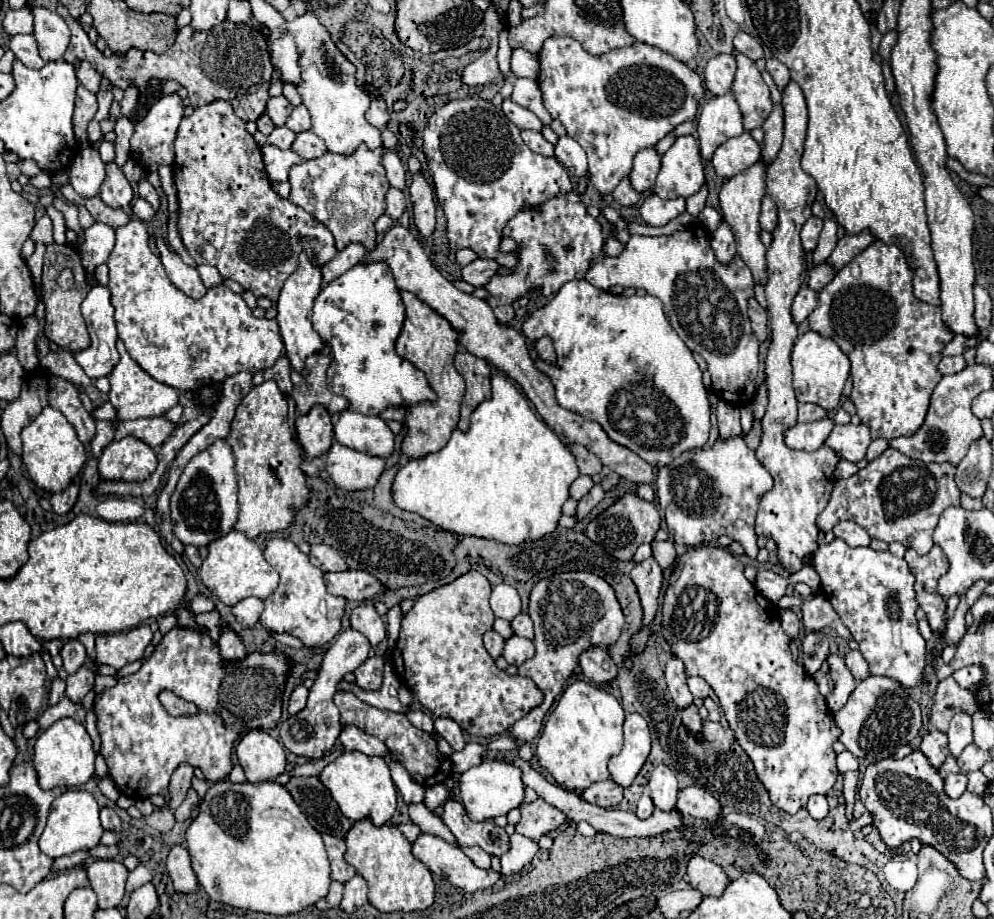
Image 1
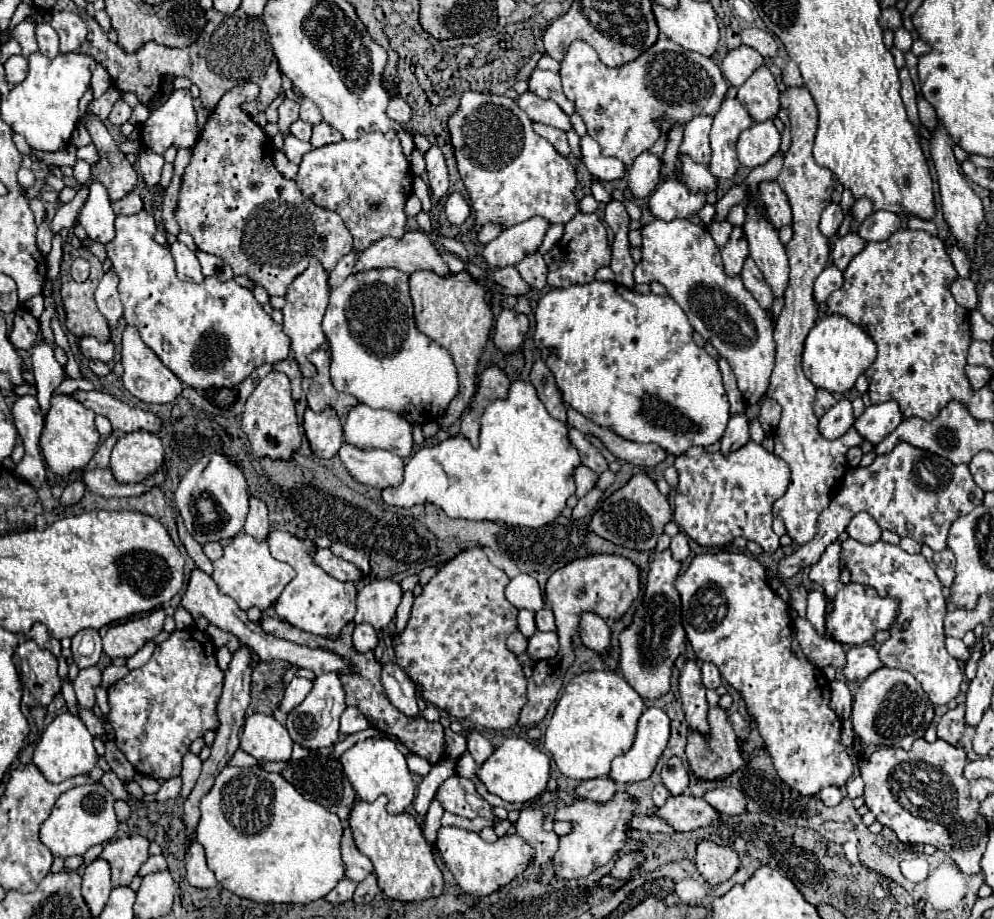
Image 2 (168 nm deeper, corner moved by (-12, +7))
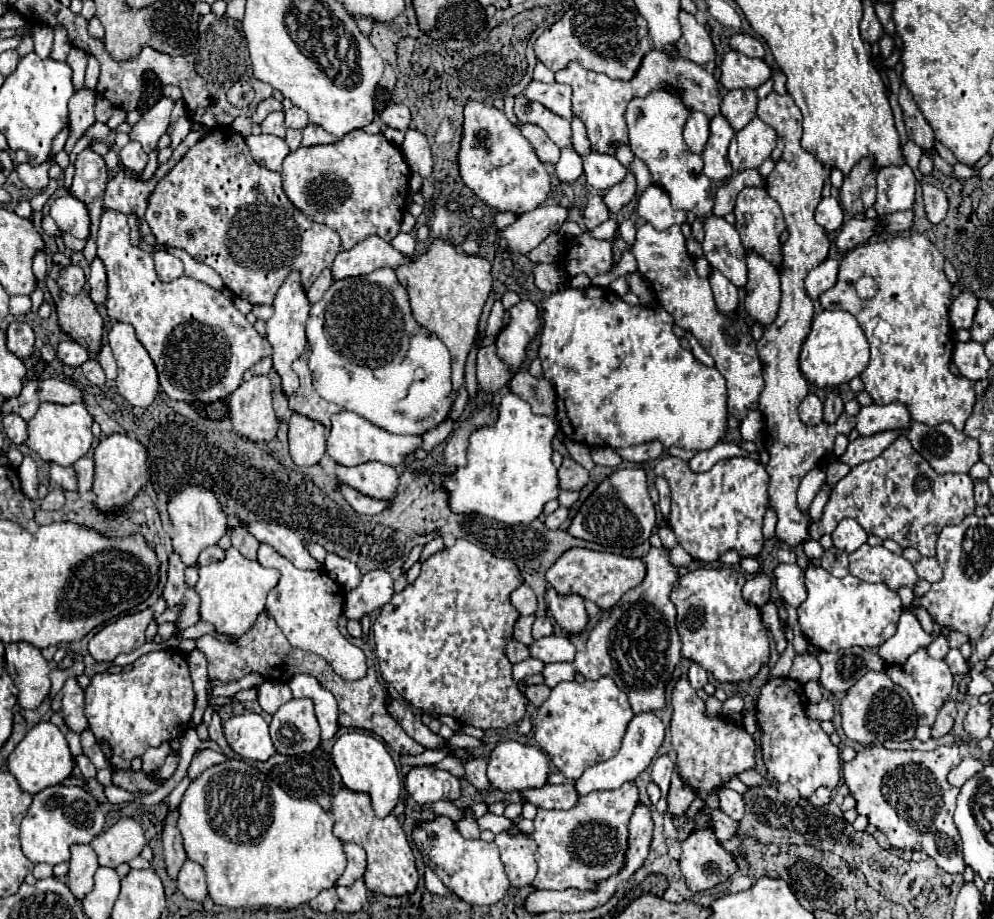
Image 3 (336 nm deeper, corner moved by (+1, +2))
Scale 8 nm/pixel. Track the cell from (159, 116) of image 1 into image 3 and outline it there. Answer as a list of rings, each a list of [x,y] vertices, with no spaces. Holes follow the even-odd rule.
[[[161,98],[151,110],[147,110],[141,120],[133,126],[131,130],[131,140],[141,142],[145,152],[151,152],[157,144],[157,140],[167,132],[169,122],[171,122],[171,110],[173,110],[173,100],[171,98]]]

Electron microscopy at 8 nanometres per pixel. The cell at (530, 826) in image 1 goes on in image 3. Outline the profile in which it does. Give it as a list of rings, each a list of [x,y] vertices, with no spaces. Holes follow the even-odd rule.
[[[517,830],[517,834],[501,832],[497,834],[495,844],[501,852],[501,860],[509,882],[517,888],[531,884],[537,874],[537,862],[535,862],[537,844],[533,842],[533,838],[521,830]]]

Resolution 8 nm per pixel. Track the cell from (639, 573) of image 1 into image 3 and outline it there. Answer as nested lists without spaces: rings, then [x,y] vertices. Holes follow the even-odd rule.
[[[651,548],[643,562],[647,566],[645,580],[629,590],[601,618],[601,622],[589,634],[585,652],[577,652],[573,662],[545,664],[543,678],[549,688],[555,688],[563,680],[573,680],[575,672],[581,672],[589,680],[611,676],[629,696],[635,714],[665,706],[665,686],[681,660],[681,640],[675,628],[675,606],[669,600],[671,586],[679,578],[679,572],[669,562],[667,548]]]

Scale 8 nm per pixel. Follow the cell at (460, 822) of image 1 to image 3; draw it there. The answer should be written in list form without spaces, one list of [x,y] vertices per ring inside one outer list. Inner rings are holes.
[[[415,766],[405,778],[409,796],[421,806],[443,800],[443,788],[447,782],[451,784],[451,800],[459,798],[461,796],[459,780],[455,776],[451,776],[449,772],[437,770],[433,766]]]

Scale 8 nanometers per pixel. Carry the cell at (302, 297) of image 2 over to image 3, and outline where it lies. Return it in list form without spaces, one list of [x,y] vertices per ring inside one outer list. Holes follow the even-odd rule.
[[[293,270],[287,280],[281,284],[277,296],[275,296],[275,302],[273,302],[273,316],[267,320],[267,340],[271,342],[273,346],[273,370],[279,372],[281,380],[283,380],[283,392],[287,396],[291,396],[297,388],[299,388],[299,378],[297,374],[291,370],[291,364],[303,354],[305,350],[305,344],[307,344],[307,338],[305,338],[305,322],[309,318],[309,310],[311,310],[311,304],[307,300],[307,294],[301,286],[301,274],[297,274],[297,270]]]

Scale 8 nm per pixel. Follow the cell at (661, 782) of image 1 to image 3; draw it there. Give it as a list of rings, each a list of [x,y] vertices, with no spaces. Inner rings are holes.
[[[659,756],[655,758],[651,766],[651,780],[661,788],[661,794],[667,796],[669,782],[671,782],[671,772],[673,772],[673,758],[671,756]]]

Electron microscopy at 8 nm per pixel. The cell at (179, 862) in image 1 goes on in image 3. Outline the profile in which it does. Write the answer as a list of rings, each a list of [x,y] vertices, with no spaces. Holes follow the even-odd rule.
[[[185,860],[179,870],[179,876],[177,876],[177,888],[189,900],[203,900],[207,896],[205,870],[197,862]]]

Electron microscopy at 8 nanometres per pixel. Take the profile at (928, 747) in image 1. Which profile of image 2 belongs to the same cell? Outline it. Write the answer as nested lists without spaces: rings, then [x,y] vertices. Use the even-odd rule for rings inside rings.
[[[958,703],[954,709],[950,709],[948,713],[942,715],[942,719],[938,721],[938,737],[956,745],[962,735],[964,735],[964,727],[966,727],[966,721],[964,721],[964,711],[966,711],[966,705],[964,703]]]

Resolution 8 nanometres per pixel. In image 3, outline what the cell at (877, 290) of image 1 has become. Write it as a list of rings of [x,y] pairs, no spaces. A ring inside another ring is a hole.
[[[923,234],[865,242],[845,254],[837,284],[823,292],[819,302],[825,310],[851,312],[851,304],[857,306],[855,318],[871,346],[871,360],[861,372],[861,380],[873,404],[901,402],[917,422],[927,426],[951,422],[957,430],[963,430],[967,418],[973,414],[975,384],[949,372],[955,344],[947,314],[951,282],[943,272],[943,260],[945,256]],[[863,276],[871,276],[879,286],[877,294],[869,300],[859,298],[855,292],[855,282]],[[879,320],[885,320],[893,328],[887,342],[881,342],[873,334]]]

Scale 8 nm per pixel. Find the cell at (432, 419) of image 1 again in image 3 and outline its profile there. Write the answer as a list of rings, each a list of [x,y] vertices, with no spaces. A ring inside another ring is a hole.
[[[435,240],[429,250],[409,266],[399,266],[397,280],[407,288],[413,318],[431,336],[437,336],[451,352],[451,382],[459,390],[465,376],[465,360],[477,336],[481,310],[491,292],[491,264],[481,256],[457,252],[449,242]]]

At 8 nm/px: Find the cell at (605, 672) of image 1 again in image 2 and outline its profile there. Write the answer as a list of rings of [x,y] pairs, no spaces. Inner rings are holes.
[[[586,611],[580,615],[580,625],[578,625],[578,633],[580,633],[580,639],[586,647],[594,649],[596,653],[602,653],[602,651],[608,651],[610,647],[610,627],[608,623],[592,613],[592,611]]]

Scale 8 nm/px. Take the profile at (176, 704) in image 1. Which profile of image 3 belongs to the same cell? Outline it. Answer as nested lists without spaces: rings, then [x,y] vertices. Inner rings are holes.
[[[179,808],[171,810],[165,818],[165,828],[163,828],[163,850],[165,850],[165,862],[167,862],[167,874],[175,880],[179,874],[181,864],[185,862],[187,854],[183,848],[183,838],[181,832],[177,830],[177,818],[179,818]]]

